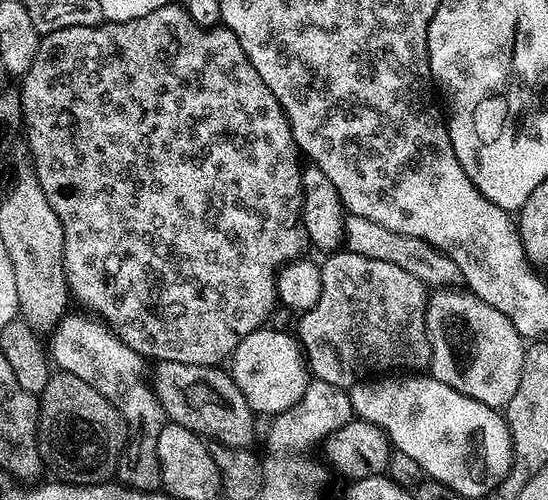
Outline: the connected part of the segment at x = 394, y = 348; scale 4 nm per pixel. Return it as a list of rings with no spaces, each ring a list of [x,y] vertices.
[[[347,248],[325,258],[320,266],[322,296],[314,308],[299,315],[298,341],[311,377],[351,388],[377,372],[423,371],[432,360],[426,332],[429,291],[424,283],[398,264],[370,260],[370,256],[358,256]]]

